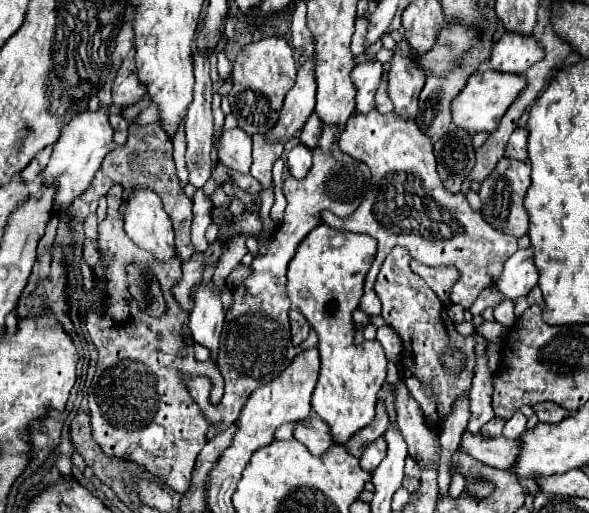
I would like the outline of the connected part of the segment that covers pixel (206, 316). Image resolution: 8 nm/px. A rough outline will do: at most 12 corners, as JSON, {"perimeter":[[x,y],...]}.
{"perimeter":[[212,282],[196,288],[190,332],[216,362],[224,324],[220,294]]}

